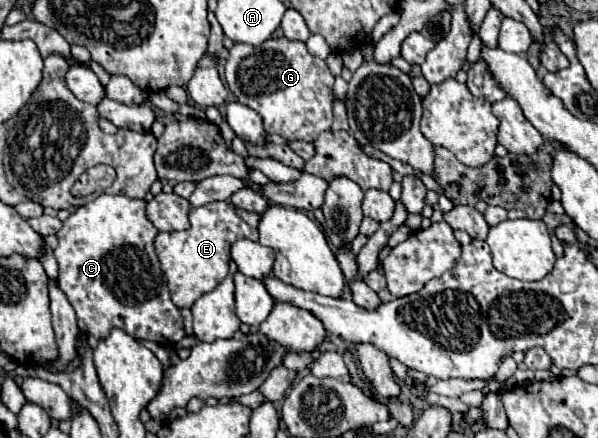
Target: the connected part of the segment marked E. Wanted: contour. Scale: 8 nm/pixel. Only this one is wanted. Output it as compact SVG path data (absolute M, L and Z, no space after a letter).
M208 202L190 210L190 230L160 232L156 236L156 254L166 276L172 302L178 308L190 308L202 294L212 292L228 274L230 246L238 238L258 238L258 228L248 226L230 202Z

